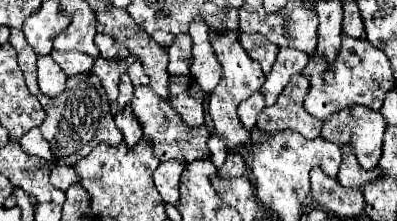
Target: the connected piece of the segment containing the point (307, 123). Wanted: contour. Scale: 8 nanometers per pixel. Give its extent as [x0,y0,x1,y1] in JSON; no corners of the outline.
[256,75,322,139]

